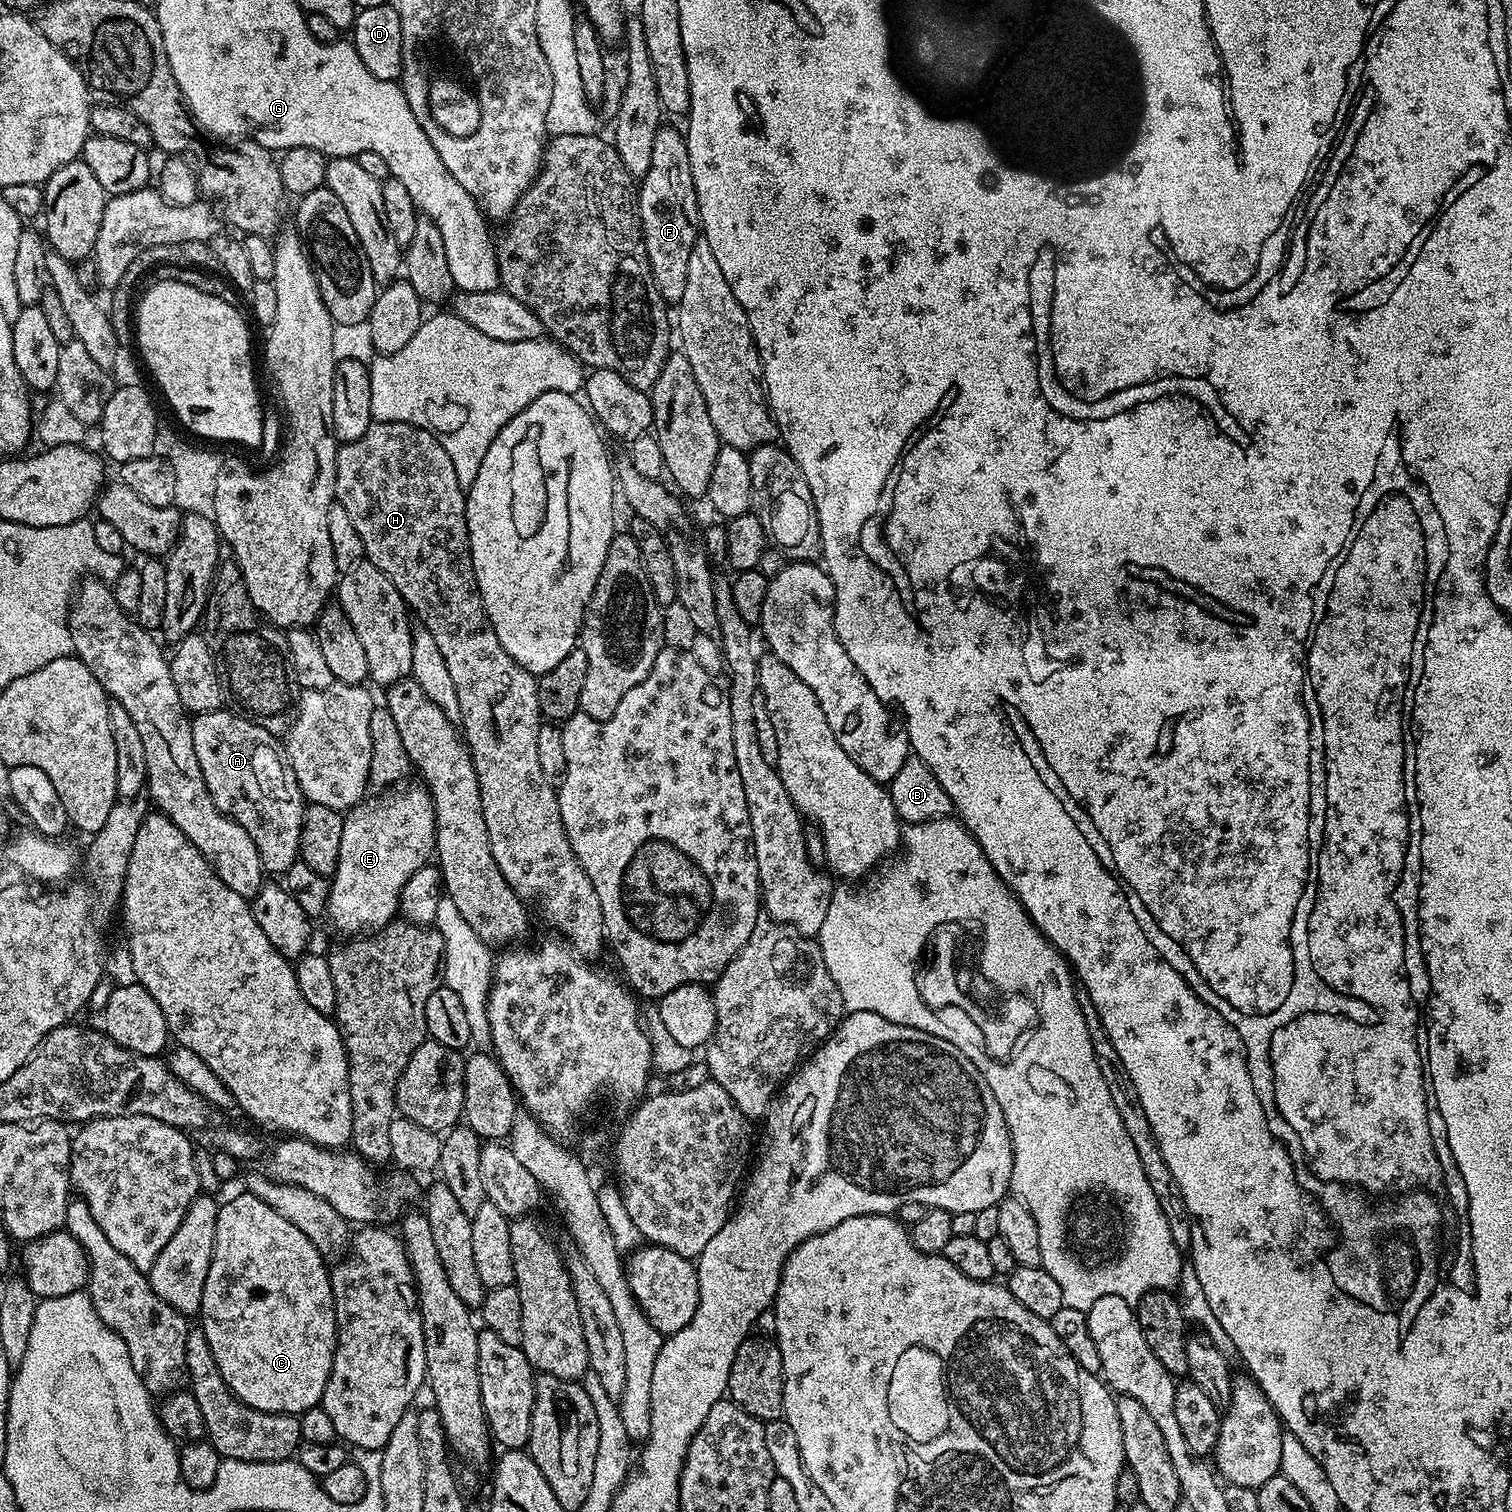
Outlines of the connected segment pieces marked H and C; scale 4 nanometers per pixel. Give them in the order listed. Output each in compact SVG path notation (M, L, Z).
M373 421L365 434L352 443L343 444L337 449L335 470L335 503L340 504L350 516L364 550L364 558L367 563L378 567L398 590L400 597L414 613L415 619L434 634L434 642L438 642L438 650L442 650L442 659L446 661L446 667L450 669L450 679L454 682L454 690L458 690L458 706L460 707L459 727L462 729L465 744L468 745L468 753L472 755L474 770L478 778L478 790L482 794L482 818L486 818L486 834L490 838L490 850L494 854L494 862L498 862L498 870L502 870L502 878L510 882L510 886L521 900L531 902L536 899L538 907L544 911L544 920L552 928L561 932L559 935L570 945L573 952L581 958L593 958L606 948L606 933L604 931L604 919L602 918L602 902L598 902L598 894L594 894L594 886L582 870L570 842L566 838L566 830L562 826L560 807L556 797L557 789L553 781L544 773L542 766L538 766L538 730L542 723L542 710L538 706L538 694L536 693L537 677L527 672L506 650L502 650L502 642L498 642L498 634L494 634L494 626L488 620L484 612L484 603L480 600L480 591L477 590L476 575L473 570L472 551L469 549L468 523L466 522L465 502L467 500L465 489L458 482L457 470L449 454L446 453L432 432L422 430L408 423L392 423Z
M241 1191L241 1196L233 1200L223 1201L218 1214L218 1226L214 1238L214 1250L210 1270L206 1274L206 1290L202 1290L202 1306L198 1313L199 1327L206 1334L206 1342L210 1342L210 1350L214 1354L214 1362L227 1382L228 1388L244 1404L263 1412L290 1412L299 1414L317 1407L324 1399L326 1382L330 1378L330 1370L336 1353L336 1307L332 1301L332 1277L329 1265L323 1256L318 1254L314 1242L294 1226L294 1222L286 1222L278 1210L270 1210L262 1198L253 1196L251 1192Z

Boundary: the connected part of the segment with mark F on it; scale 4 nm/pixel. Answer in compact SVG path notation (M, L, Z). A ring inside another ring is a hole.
M662 126L656 131L650 168L641 177L637 191L637 208L643 227L644 244L660 296L670 304L677 303L686 288L690 251L700 234L697 194L693 188L689 148L685 135Z

